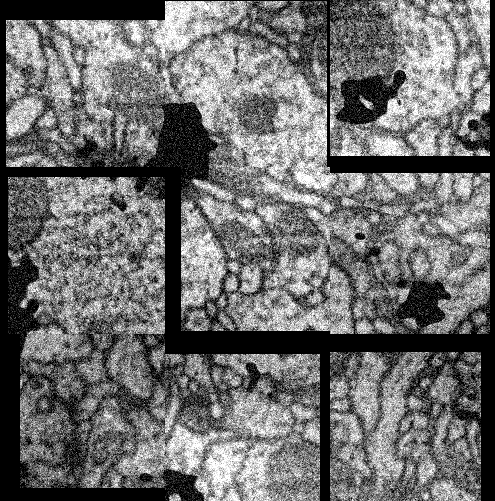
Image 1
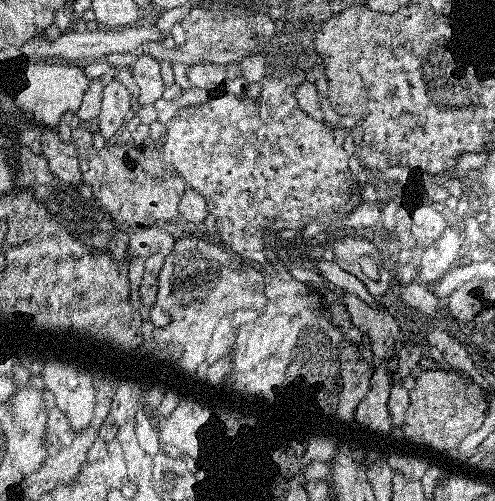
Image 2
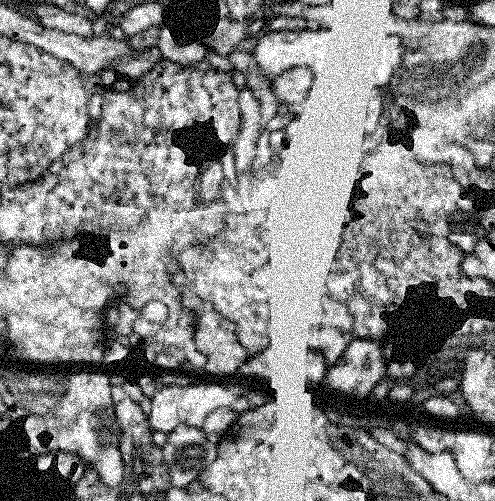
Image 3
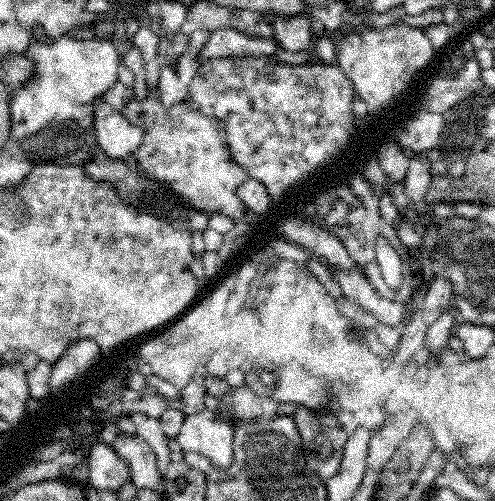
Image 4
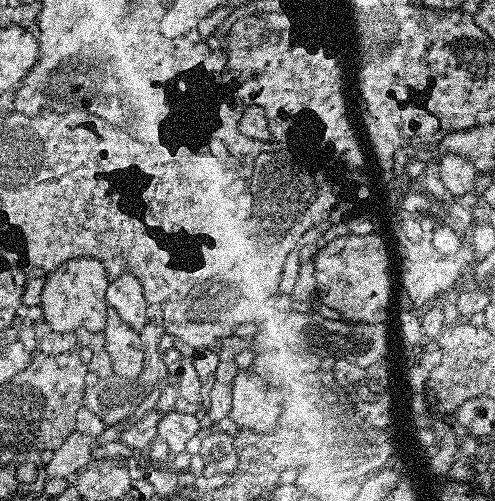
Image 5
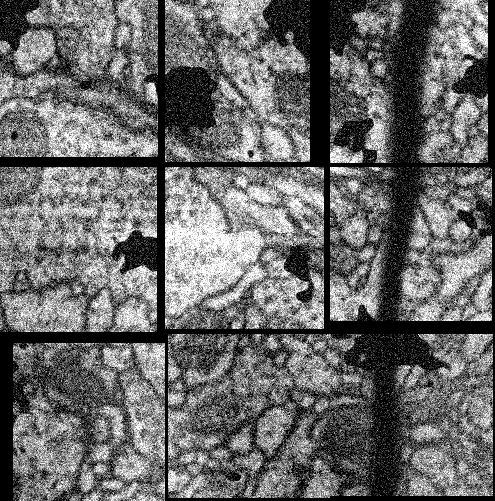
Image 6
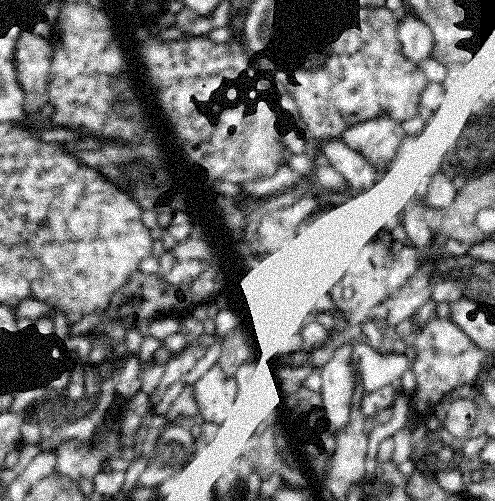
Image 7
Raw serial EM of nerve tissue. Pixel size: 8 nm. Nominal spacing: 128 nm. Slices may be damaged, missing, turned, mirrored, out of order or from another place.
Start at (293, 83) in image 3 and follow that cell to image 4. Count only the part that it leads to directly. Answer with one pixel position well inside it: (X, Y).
(173, 86)

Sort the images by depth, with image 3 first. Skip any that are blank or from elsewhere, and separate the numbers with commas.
3, 2, 4, 5, 7, 1, 6

